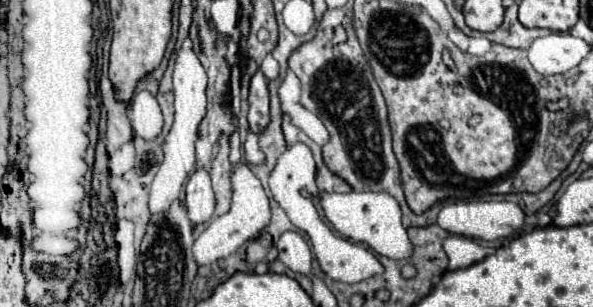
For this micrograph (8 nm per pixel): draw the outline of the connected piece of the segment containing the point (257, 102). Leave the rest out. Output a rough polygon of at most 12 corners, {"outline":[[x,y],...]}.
{"outline":[[261,69],[249,85],[249,125],[269,125],[269,91]]}

